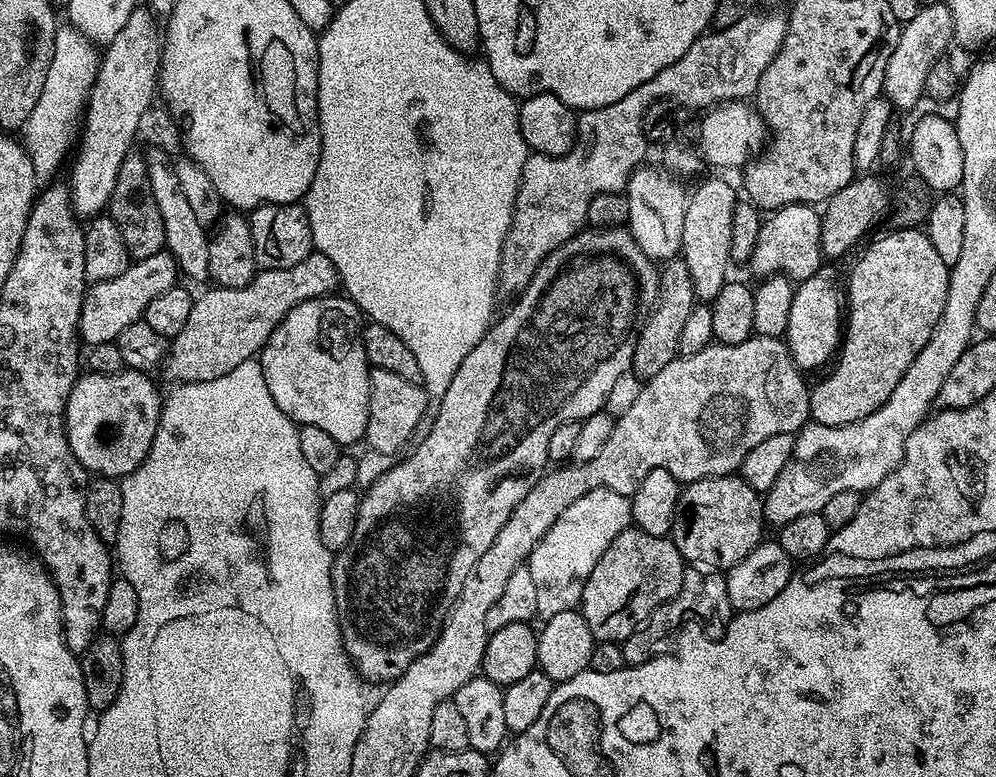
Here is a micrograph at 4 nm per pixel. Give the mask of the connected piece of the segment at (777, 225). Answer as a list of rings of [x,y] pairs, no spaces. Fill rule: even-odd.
[[[791,204],[785,208],[775,209],[772,216],[760,226],[758,240],[752,251],[750,269],[756,278],[765,276],[787,276],[793,282],[810,278],[822,266],[820,239],[822,226],[821,213],[811,204]]]

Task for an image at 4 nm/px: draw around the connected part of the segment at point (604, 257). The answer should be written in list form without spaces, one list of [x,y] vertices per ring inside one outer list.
[[[585,227],[571,236],[564,244],[559,244],[532,275],[532,280],[523,292],[515,297],[516,305],[497,319],[488,329],[488,333],[462,358],[462,366],[458,366],[458,374],[454,374],[446,394],[442,398],[441,409],[434,419],[433,429],[421,445],[413,447],[405,460],[397,459],[390,470],[372,485],[363,489],[360,505],[358,506],[358,522],[354,522],[354,534],[350,542],[341,552],[332,557],[332,589],[336,599],[336,613],[340,619],[340,633],[344,643],[344,652],[356,667],[357,673],[365,681],[384,680],[391,682],[435,644],[440,627],[444,625],[444,618],[452,610],[452,605],[462,594],[462,586],[470,578],[470,570],[490,550],[490,542],[498,538],[498,530],[510,518],[514,506],[526,498],[526,494],[536,485],[546,465],[549,463],[548,447],[550,434],[558,430],[563,424],[583,422],[594,413],[601,411],[608,400],[608,395],[616,388],[616,383],[625,375],[629,375],[634,346],[642,326],[648,320],[648,315],[656,307],[656,297],[660,294],[660,268],[657,261],[652,260],[638,246],[627,227],[623,228],[593,228]]]

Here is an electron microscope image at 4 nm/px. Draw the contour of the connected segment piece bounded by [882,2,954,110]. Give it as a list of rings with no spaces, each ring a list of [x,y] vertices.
[[[925,3],[914,18],[910,18],[908,24],[903,25],[898,38],[898,46],[894,46],[894,54],[890,54],[890,62],[886,66],[884,75],[883,95],[888,97],[892,103],[893,109],[912,108],[924,96],[924,87],[926,86],[926,76],[930,74],[930,66],[934,66],[947,52],[948,47],[953,47],[954,37],[952,34],[952,15],[948,9],[947,3],[940,4]]]

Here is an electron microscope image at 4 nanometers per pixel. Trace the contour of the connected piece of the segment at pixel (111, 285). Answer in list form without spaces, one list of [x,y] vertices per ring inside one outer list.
[[[162,250],[145,260],[129,263],[128,269],[118,278],[110,278],[106,282],[91,285],[85,291],[84,305],[80,315],[80,339],[85,345],[111,344],[134,322],[144,315],[146,306],[158,294],[166,294],[166,290],[177,287],[178,267],[171,252]]]

